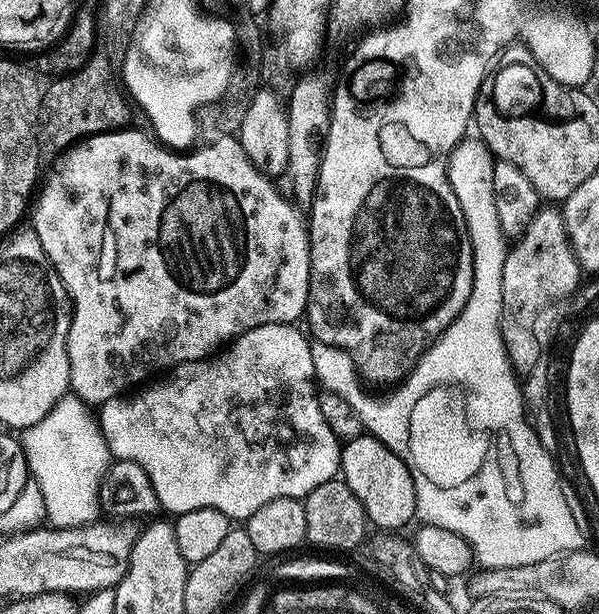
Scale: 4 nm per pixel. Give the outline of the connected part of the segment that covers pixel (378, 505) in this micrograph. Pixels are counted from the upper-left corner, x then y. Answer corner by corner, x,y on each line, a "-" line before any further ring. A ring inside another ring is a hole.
363,435
342,445
341,480
352,487
352,495
360,499
367,522
382,531
398,531
414,521
417,513
415,483
411,472
399,456
394,454
377,436

